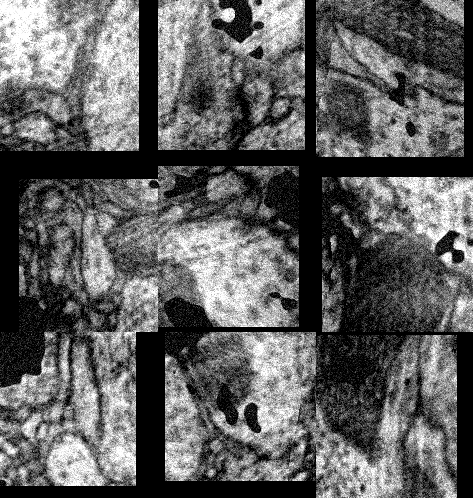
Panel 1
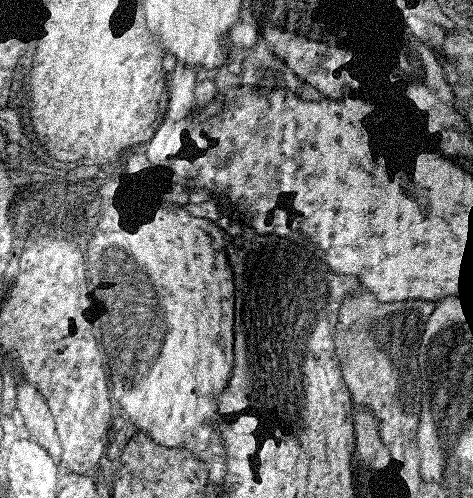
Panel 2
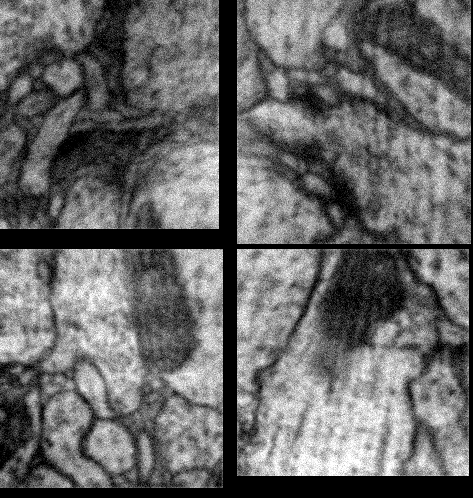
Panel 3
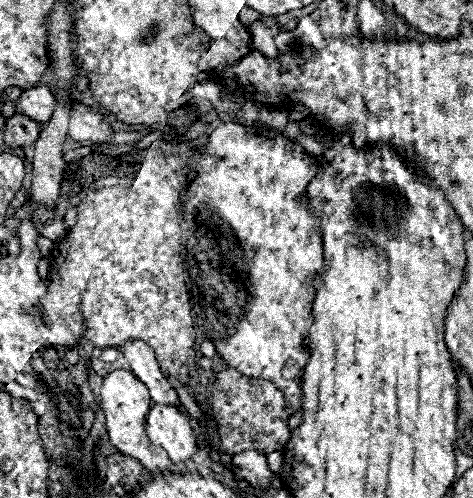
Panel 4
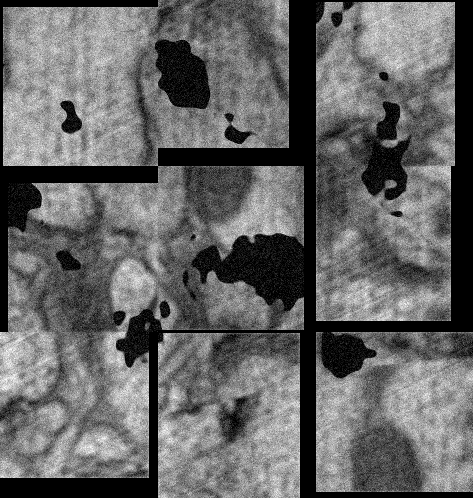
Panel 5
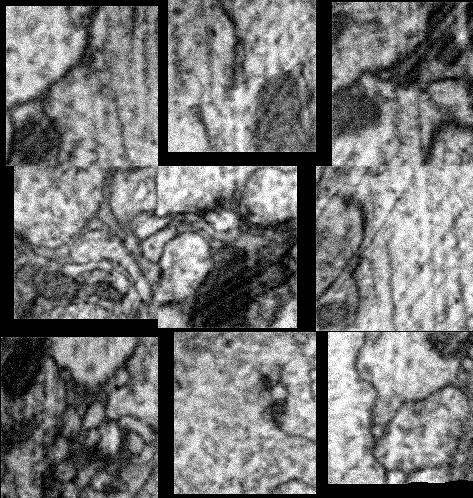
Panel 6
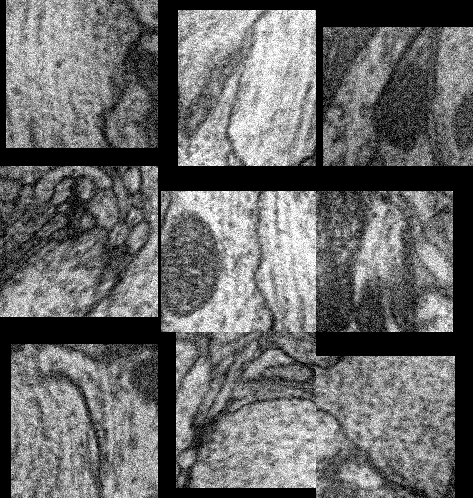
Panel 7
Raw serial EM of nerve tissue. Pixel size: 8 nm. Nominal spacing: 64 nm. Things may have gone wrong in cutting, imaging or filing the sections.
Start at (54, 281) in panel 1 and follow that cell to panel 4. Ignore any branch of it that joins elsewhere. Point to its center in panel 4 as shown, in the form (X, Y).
(6, 172)

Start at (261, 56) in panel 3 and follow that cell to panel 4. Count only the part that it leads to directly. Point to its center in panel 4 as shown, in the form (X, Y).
(247, 17)

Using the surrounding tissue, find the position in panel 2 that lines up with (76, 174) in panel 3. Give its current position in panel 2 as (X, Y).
(36, 222)

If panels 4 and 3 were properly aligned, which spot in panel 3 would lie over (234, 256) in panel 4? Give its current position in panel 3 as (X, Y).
(179, 310)

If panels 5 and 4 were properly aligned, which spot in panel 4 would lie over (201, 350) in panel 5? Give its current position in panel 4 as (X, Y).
(48, 180)

